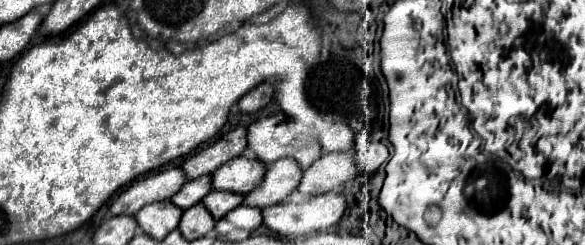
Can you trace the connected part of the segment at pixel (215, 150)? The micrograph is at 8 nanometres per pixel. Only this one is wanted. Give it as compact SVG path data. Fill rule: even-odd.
M236 127L230 133L222 135L216 143L204 147L202 151L198 151L190 159L186 159L182 163L182 171L186 173L186 179L196 179L200 175L210 175L220 165L224 165L226 161L242 155L244 149L246 149L246 129Z

